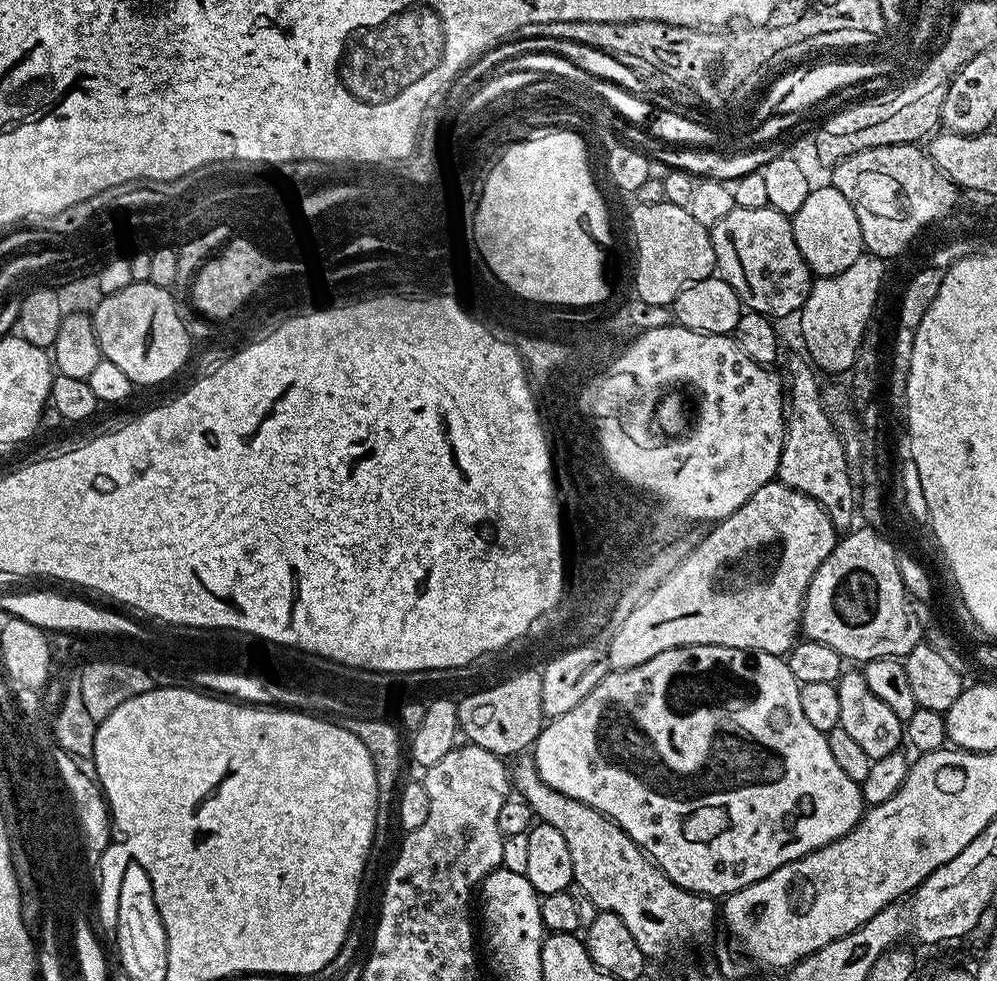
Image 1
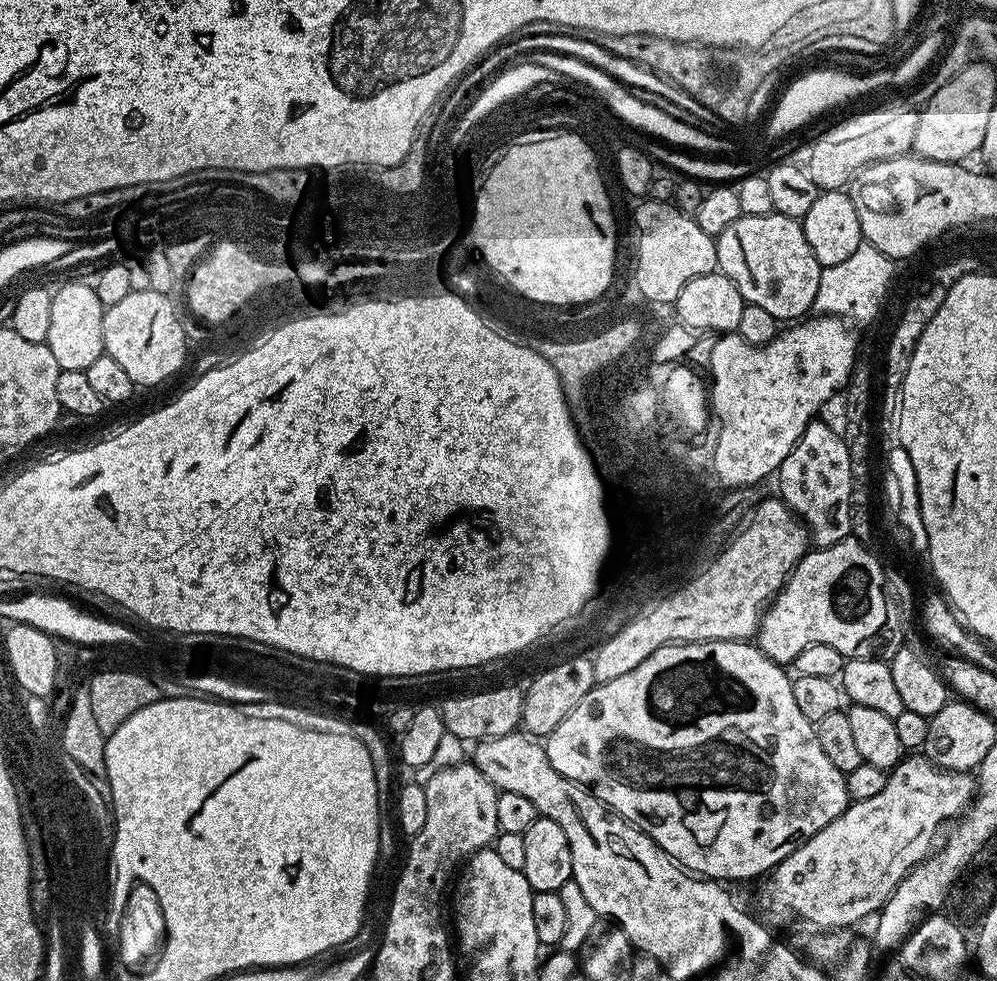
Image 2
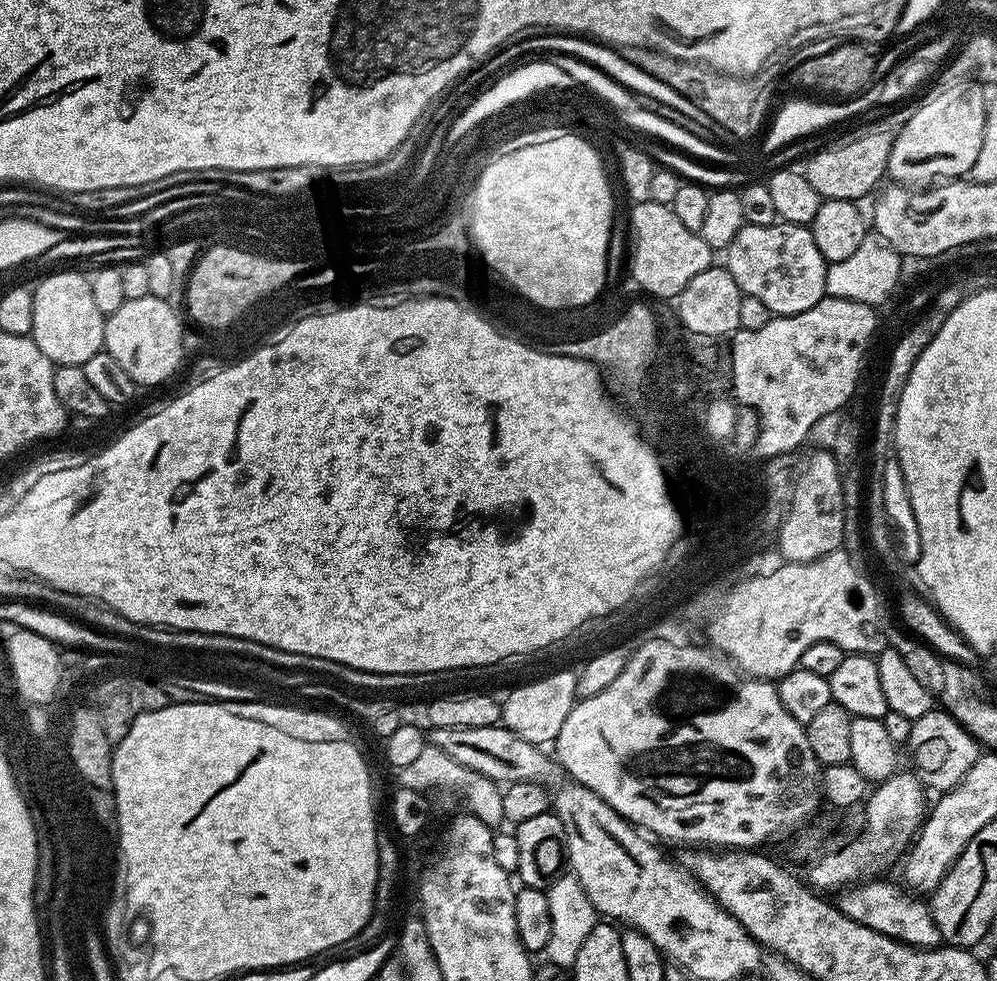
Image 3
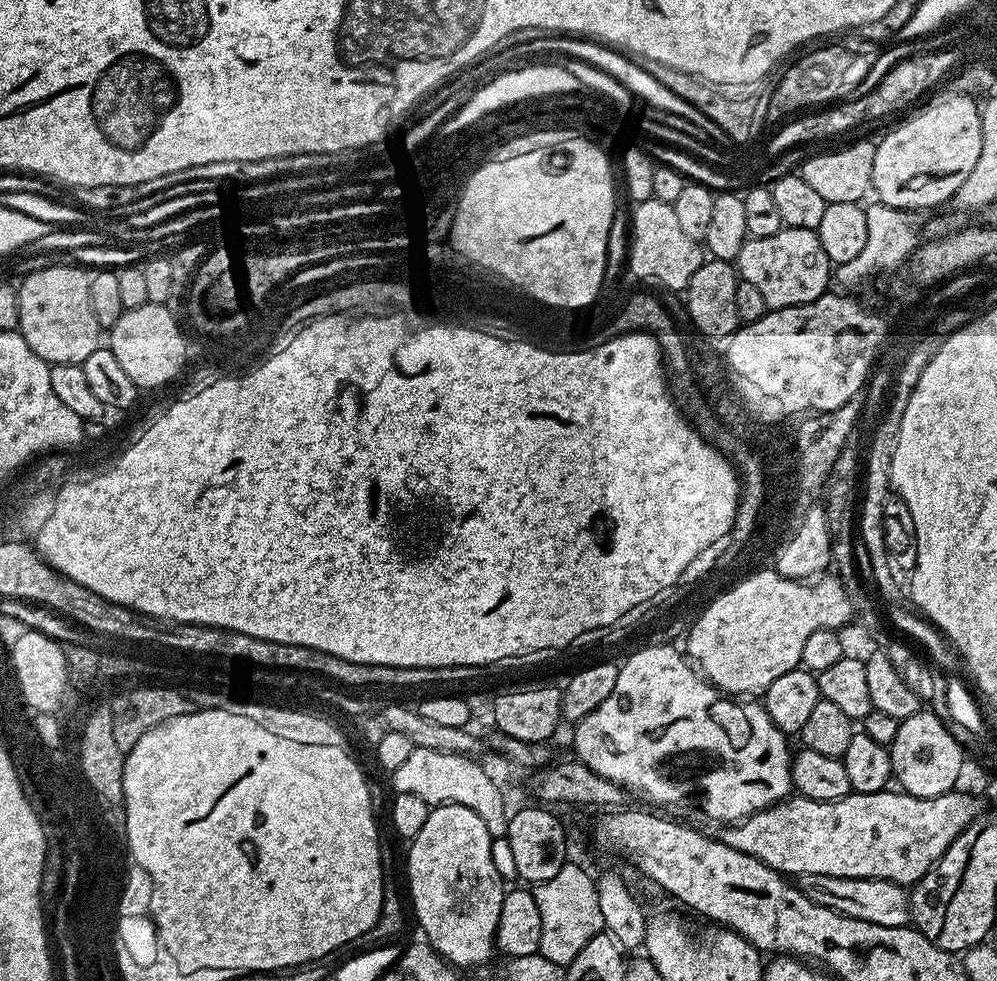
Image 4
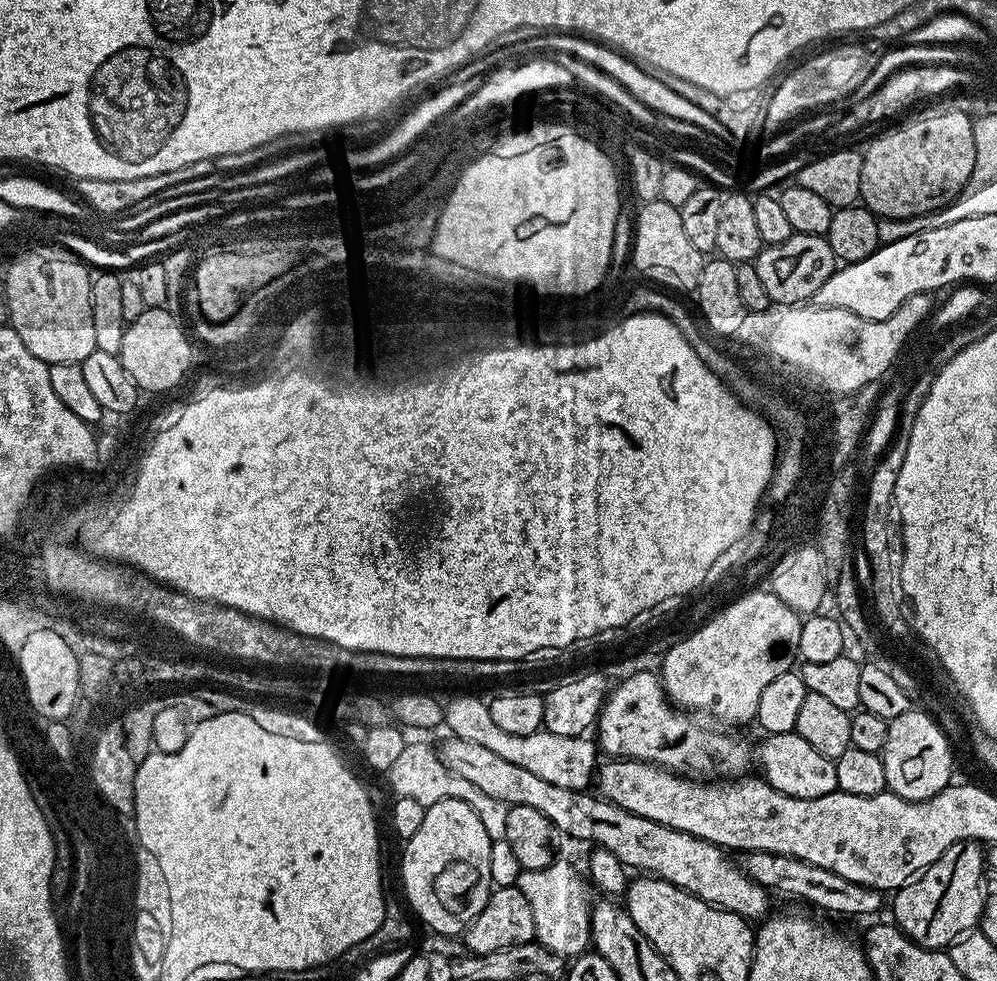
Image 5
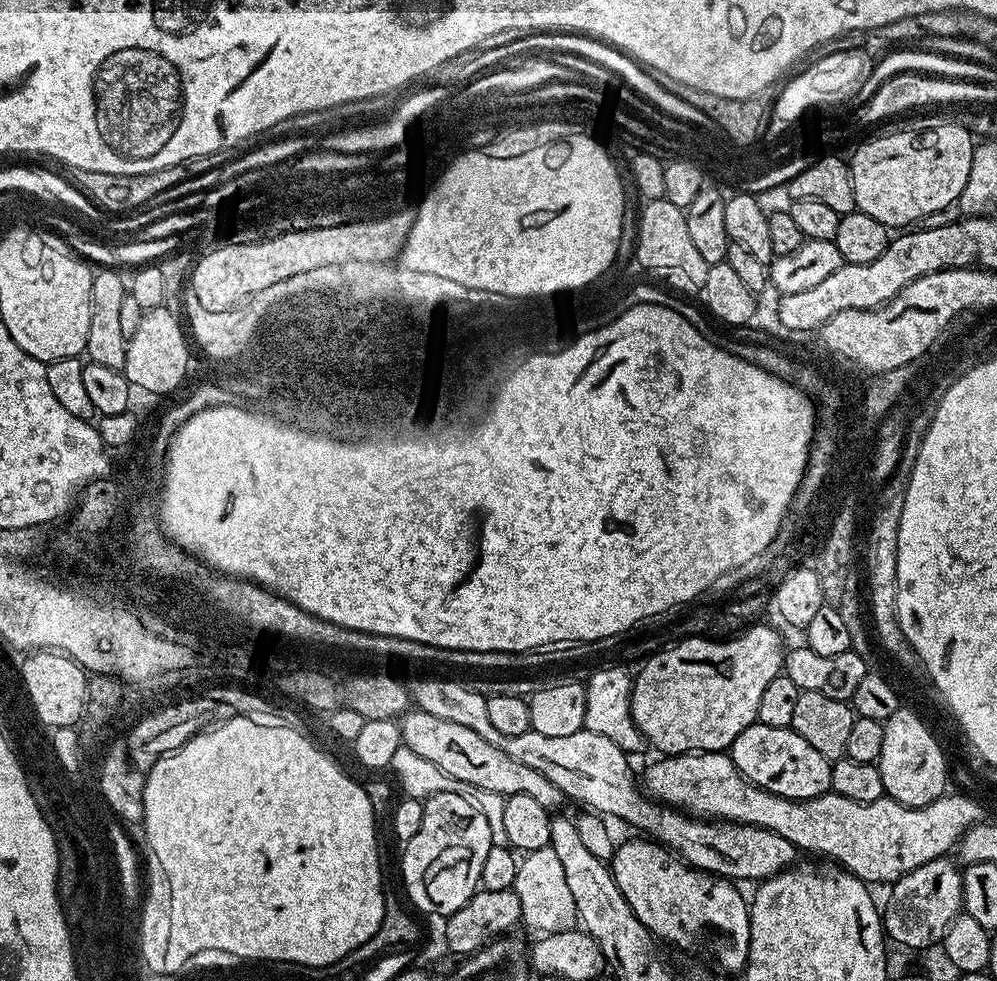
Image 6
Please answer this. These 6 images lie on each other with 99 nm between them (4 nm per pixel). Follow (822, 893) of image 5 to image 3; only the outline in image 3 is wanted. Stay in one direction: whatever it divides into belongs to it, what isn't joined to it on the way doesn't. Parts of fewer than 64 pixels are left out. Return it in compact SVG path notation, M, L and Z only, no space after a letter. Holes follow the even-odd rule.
M873 878L867 882L853 884L841 891L834 903L846 918L858 922L862 926L870 926L870 930L878 930L878 934L889 936L895 940L901 940L903 944L909 944L912 948L935 948L941 943L938 926L934 926L932 911L923 899L917 898L911 891L905 890L899 883L887 884L887 879Z

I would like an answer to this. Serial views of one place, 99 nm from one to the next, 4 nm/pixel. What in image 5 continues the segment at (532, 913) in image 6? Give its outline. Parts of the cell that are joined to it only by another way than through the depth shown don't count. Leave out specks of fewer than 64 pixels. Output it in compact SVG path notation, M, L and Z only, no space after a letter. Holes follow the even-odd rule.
M557 858L542 870L523 869L516 883L529 902L530 910L533 911L537 943L562 958L581 955L591 943L591 903L585 885L587 886L587 883L581 871L579 874L564 858Z

